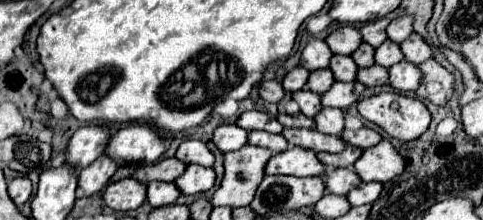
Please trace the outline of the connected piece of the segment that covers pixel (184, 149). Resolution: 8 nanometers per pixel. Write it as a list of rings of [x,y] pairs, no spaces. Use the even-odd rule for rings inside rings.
[[[183,141],[175,153],[175,157],[179,161],[183,161],[185,165],[201,165],[201,167],[213,167],[215,157],[211,155],[211,151],[205,147],[205,143],[201,141]]]

